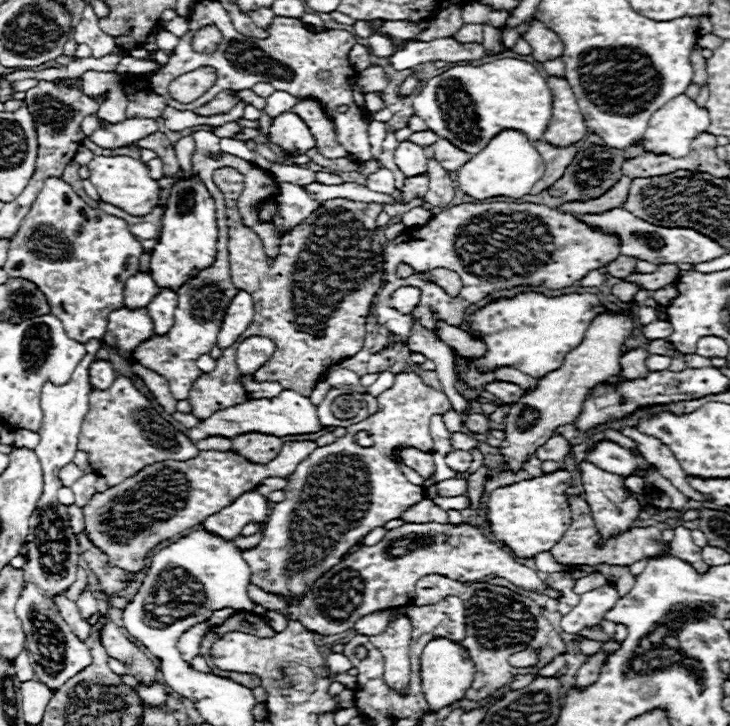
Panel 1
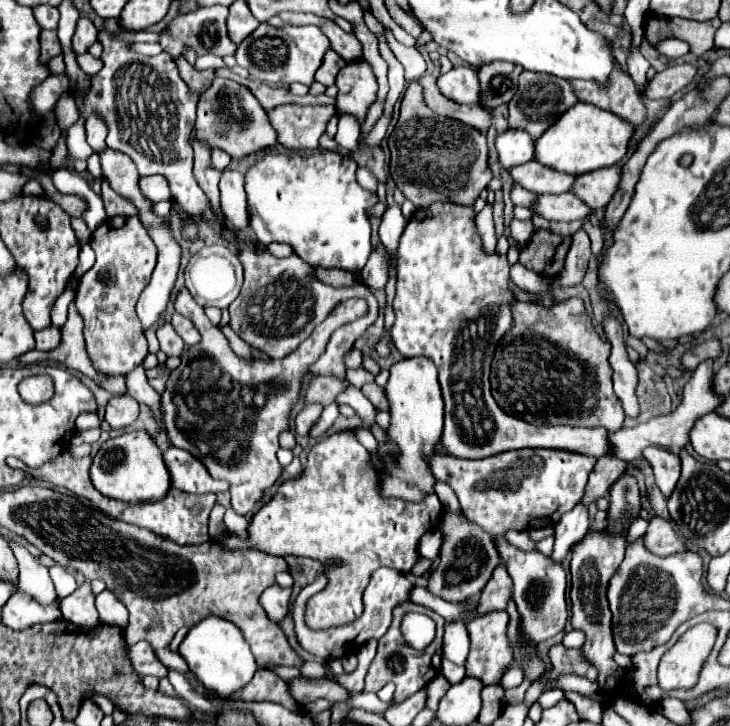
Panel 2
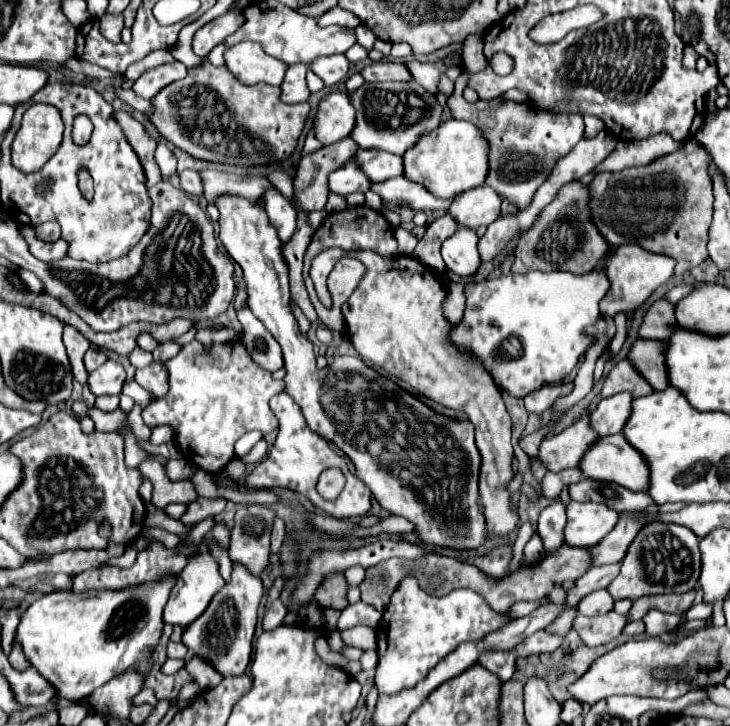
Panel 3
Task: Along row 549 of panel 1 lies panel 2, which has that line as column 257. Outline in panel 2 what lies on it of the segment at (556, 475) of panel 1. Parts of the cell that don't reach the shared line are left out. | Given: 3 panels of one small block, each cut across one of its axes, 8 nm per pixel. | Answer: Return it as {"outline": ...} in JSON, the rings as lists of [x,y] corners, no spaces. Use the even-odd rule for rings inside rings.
{"outline":[[[346,430],[330,434],[324,440],[320,440],[316,446],[312,446],[304,472],[296,478],[284,480],[278,486],[278,492],[272,496],[272,500],[252,516],[248,524],[248,538],[240,538],[234,532],[230,532],[228,538],[222,542],[222,548],[230,552],[258,550],[280,558],[308,556],[318,560],[328,576],[328,586],[308,600],[304,622],[312,630],[322,630],[322,628],[344,626],[354,622],[354,618],[360,618],[364,610],[362,592],[368,586],[372,572],[378,570],[380,566],[396,568],[408,574],[412,564],[416,562],[416,542],[430,528],[438,524],[440,516],[442,516],[442,504],[434,494],[418,504],[406,500],[382,498],[378,490],[378,474],[372,466],[368,466],[366,448],[354,438],[352,432]]]}

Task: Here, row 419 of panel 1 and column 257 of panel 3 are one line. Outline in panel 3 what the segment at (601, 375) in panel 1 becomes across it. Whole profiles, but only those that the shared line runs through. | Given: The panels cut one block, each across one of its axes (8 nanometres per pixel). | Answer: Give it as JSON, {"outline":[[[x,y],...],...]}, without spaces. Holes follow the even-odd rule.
{"outline":[[[240,506],[230,538],[230,560],[260,576],[270,564],[270,528],[274,512],[266,506]]]}

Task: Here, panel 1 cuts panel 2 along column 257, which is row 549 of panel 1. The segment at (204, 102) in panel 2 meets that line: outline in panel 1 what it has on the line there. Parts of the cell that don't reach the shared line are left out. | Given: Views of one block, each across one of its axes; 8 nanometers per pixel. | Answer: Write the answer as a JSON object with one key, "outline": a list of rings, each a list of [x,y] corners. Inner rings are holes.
{"outline":[[[304,440],[304,442],[284,442],[280,454],[270,464],[254,464],[246,460],[244,456],[236,452],[218,452],[218,450],[202,450],[196,458],[178,462],[178,460],[162,460],[148,464],[134,476],[126,478],[122,484],[116,484],[104,492],[98,492],[84,508],[84,534],[90,538],[90,542],[100,548],[108,556],[108,564],[116,566],[120,570],[136,572],[144,568],[146,554],[160,542],[170,540],[172,536],[180,534],[182,530],[188,530],[196,524],[200,524],[206,516],[222,510],[224,506],[232,504],[238,496],[244,492],[254,490],[262,484],[262,480],[270,476],[288,478],[296,466],[314,450],[318,448],[316,442]]]}

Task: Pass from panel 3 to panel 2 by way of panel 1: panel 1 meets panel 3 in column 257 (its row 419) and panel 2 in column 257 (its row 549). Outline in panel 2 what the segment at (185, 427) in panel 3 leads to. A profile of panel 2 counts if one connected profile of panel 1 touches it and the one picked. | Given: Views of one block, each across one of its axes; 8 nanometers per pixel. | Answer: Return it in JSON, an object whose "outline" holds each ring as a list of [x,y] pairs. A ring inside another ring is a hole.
{"outline":[[[246,230],[238,232],[222,232],[238,242],[238,258],[244,266],[244,284],[242,294],[230,304],[230,328],[254,350],[266,354],[268,358],[284,358],[292,354],[310,334],[312,330],[338,306],[338,302],[344,302],[346,298],[364,298],[368,302],[368,312],[344,326],[344,354],[350,350],[350,346],[364,334],[364,330],[374,324],[378,318],[378,302],[368,290],[368,286],[358,284],[354,288],[332,288],[326,284],[320,284],[312,276],[312,268],[302,262],[296,254],[290,258],[276,258],[268,250],[258,252],[254,250],[254,242],[248,238]]]}

